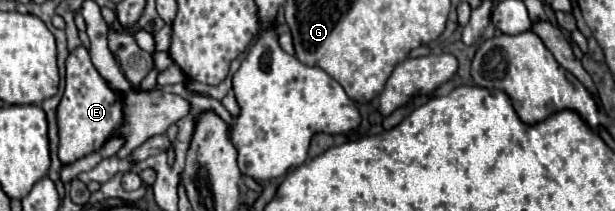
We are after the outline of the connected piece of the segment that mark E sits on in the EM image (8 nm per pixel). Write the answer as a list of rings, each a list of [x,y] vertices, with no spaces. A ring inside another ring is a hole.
[[[78,47],[70,53],[66,61],[66,91],[58,105],[58,135],[60,147],[58,157],[60,161],[74,163],[84,155],[98,151],[112,131],[116,131],[122,123],[122,95],[114,93],[106,81],[100,77],[96,67],[90,61],[86,47]]]

